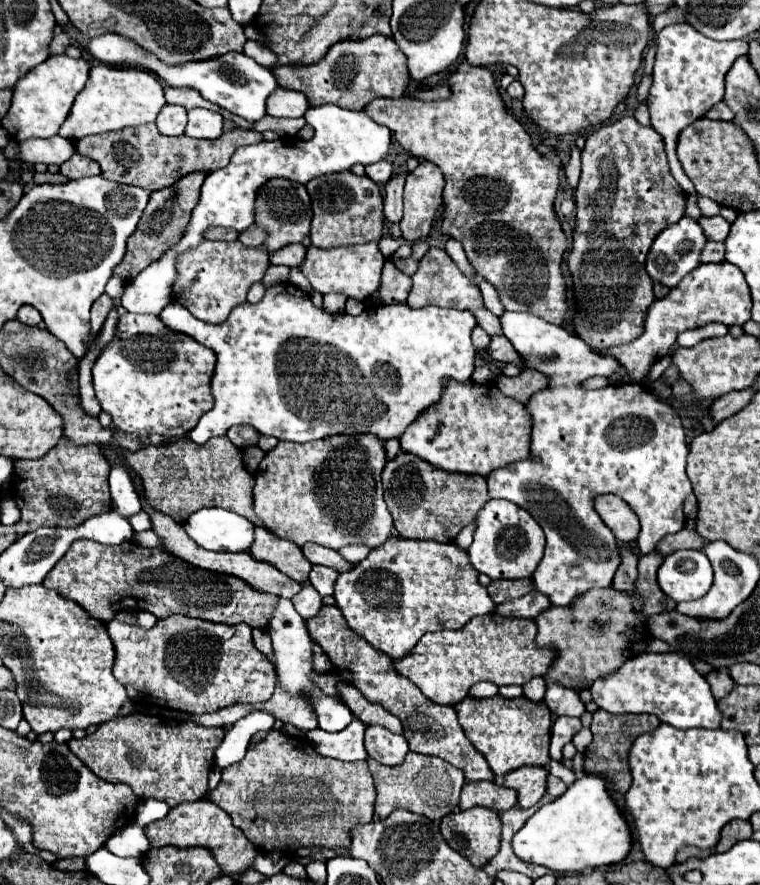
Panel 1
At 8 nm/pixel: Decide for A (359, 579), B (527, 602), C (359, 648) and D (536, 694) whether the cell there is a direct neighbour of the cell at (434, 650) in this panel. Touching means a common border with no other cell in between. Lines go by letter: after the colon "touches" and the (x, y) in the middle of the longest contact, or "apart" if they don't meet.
A: touches (441, 630)
B: touches (513, 616)
C: touches (418, 687)
D: touches (532, 678)

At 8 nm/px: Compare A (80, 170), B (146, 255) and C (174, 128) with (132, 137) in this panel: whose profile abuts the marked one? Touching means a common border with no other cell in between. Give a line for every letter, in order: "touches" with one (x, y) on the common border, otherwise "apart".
A: touches (90, 158)
B: touches (178, 180)
C: touches (165, 134)

